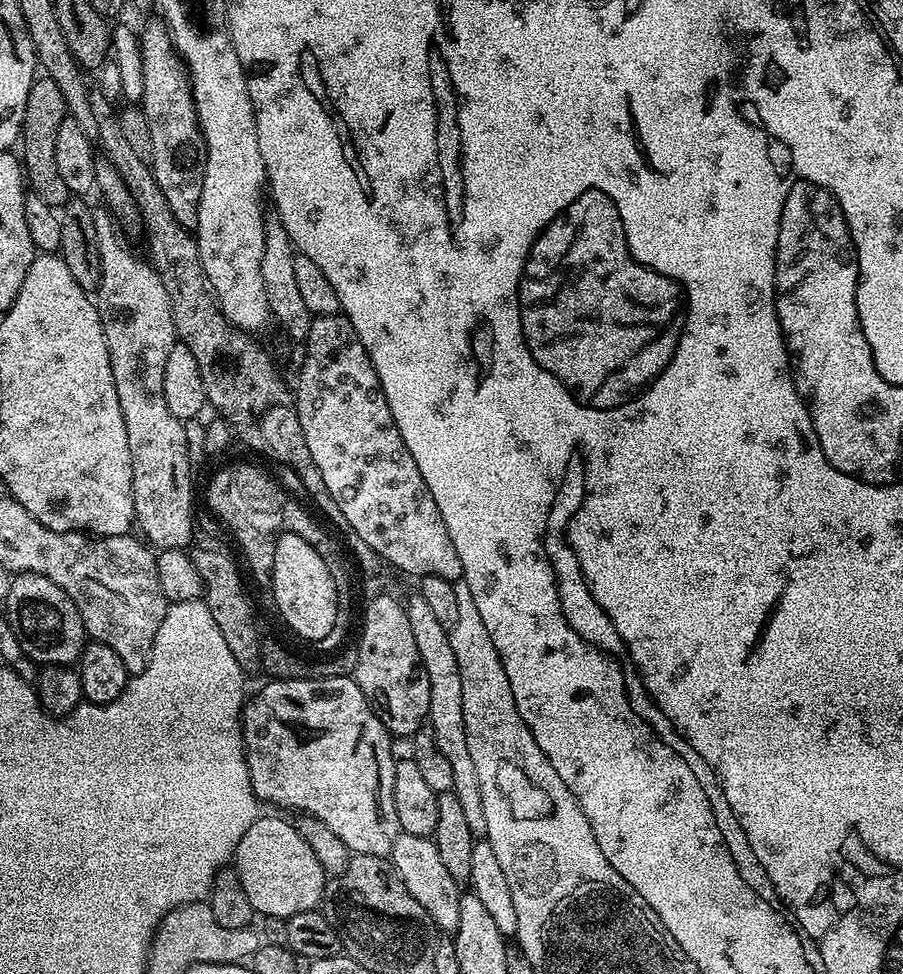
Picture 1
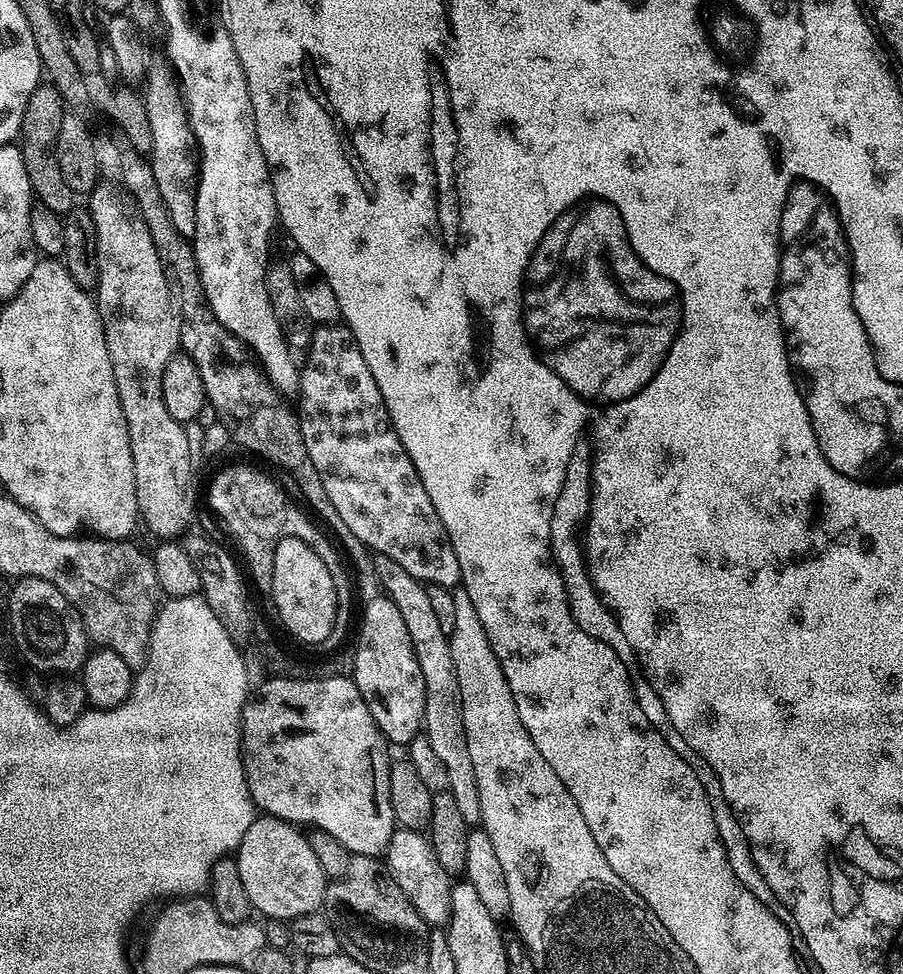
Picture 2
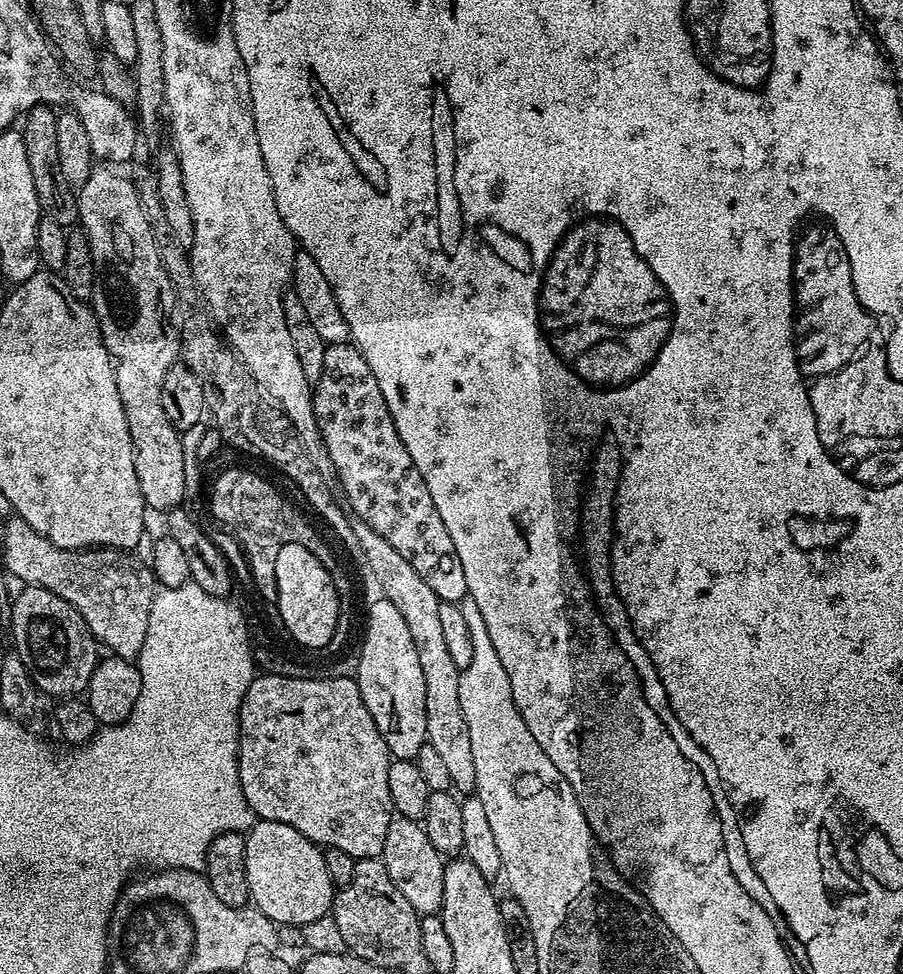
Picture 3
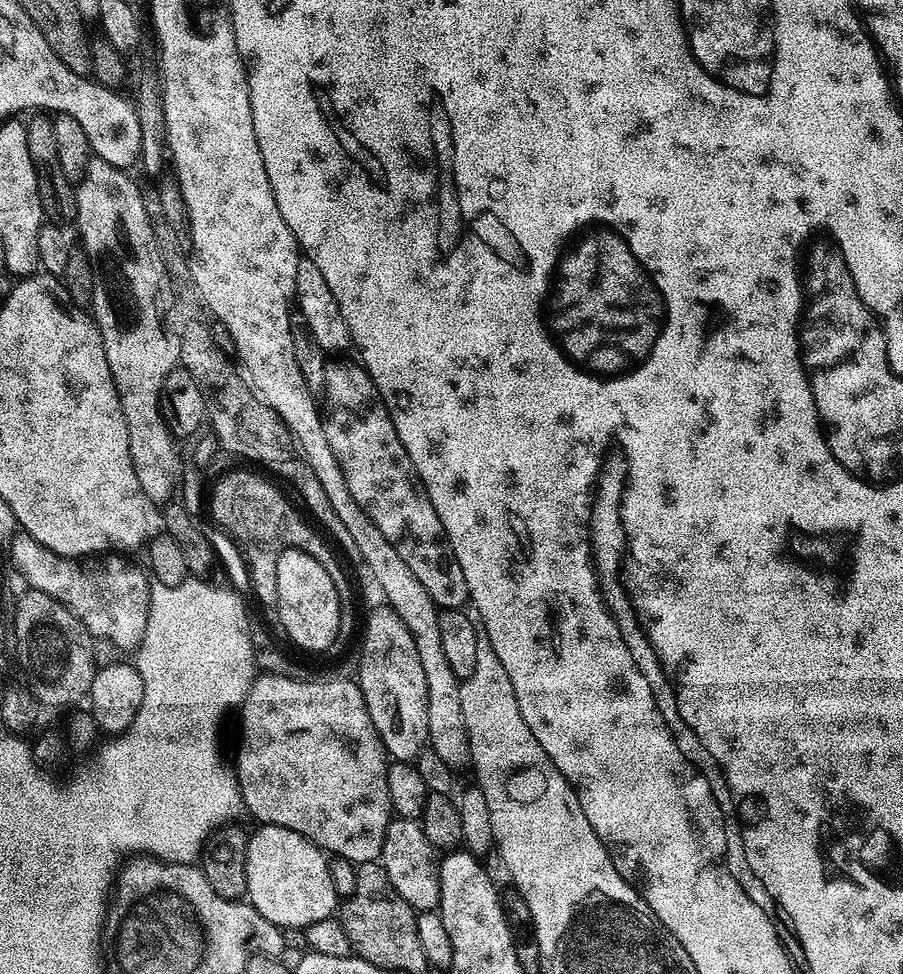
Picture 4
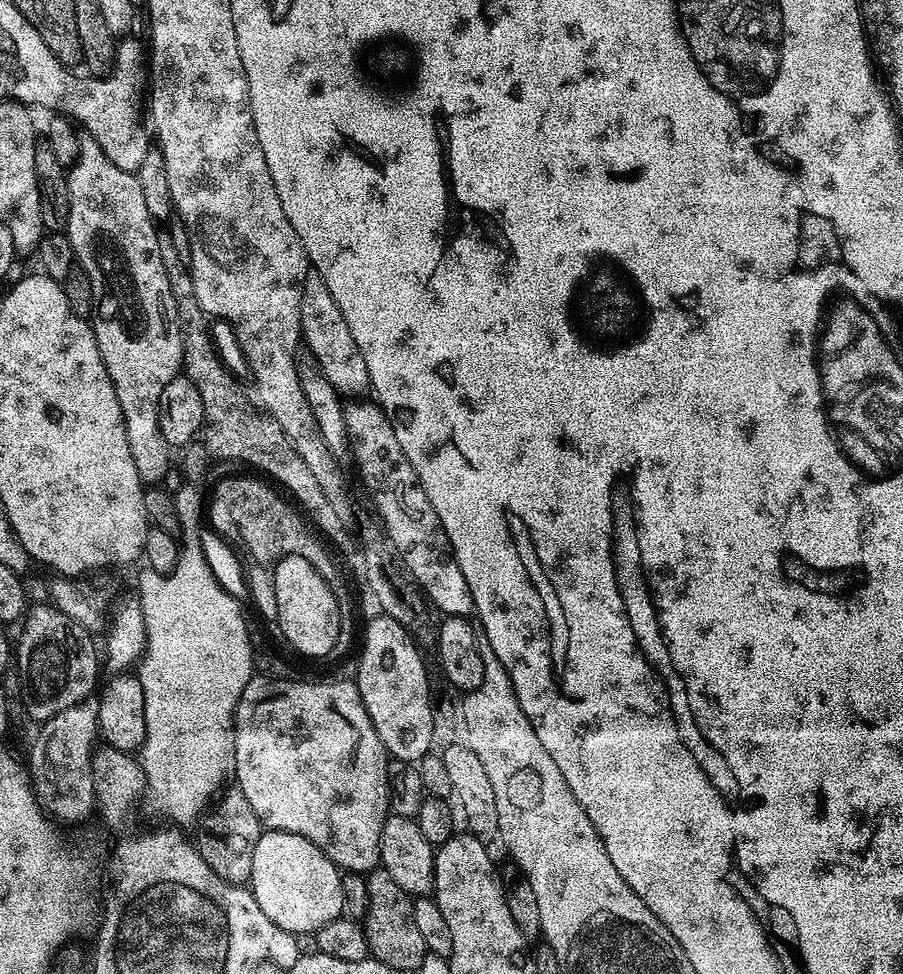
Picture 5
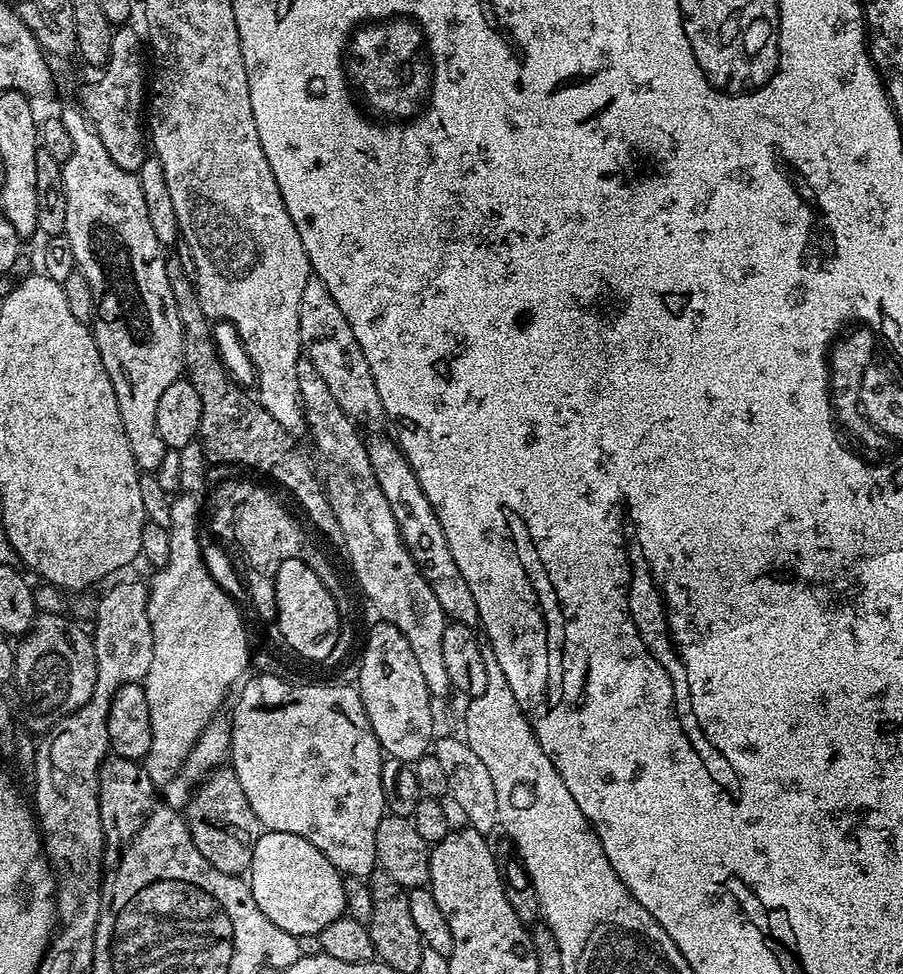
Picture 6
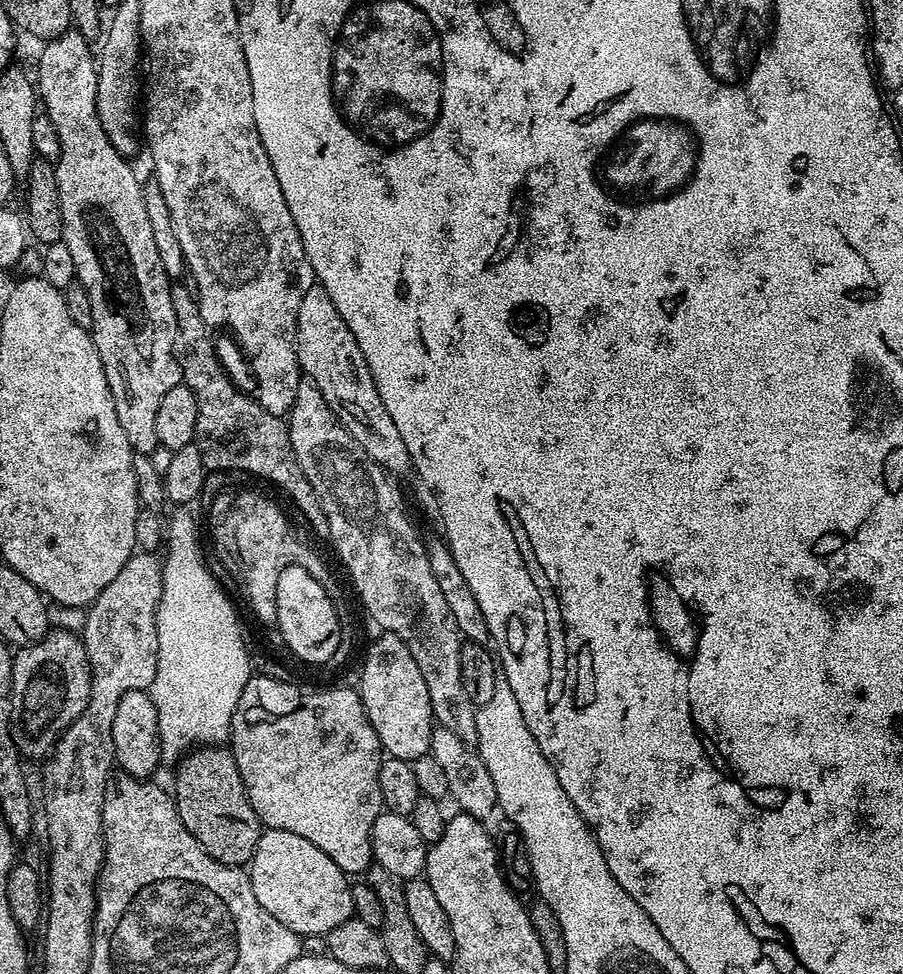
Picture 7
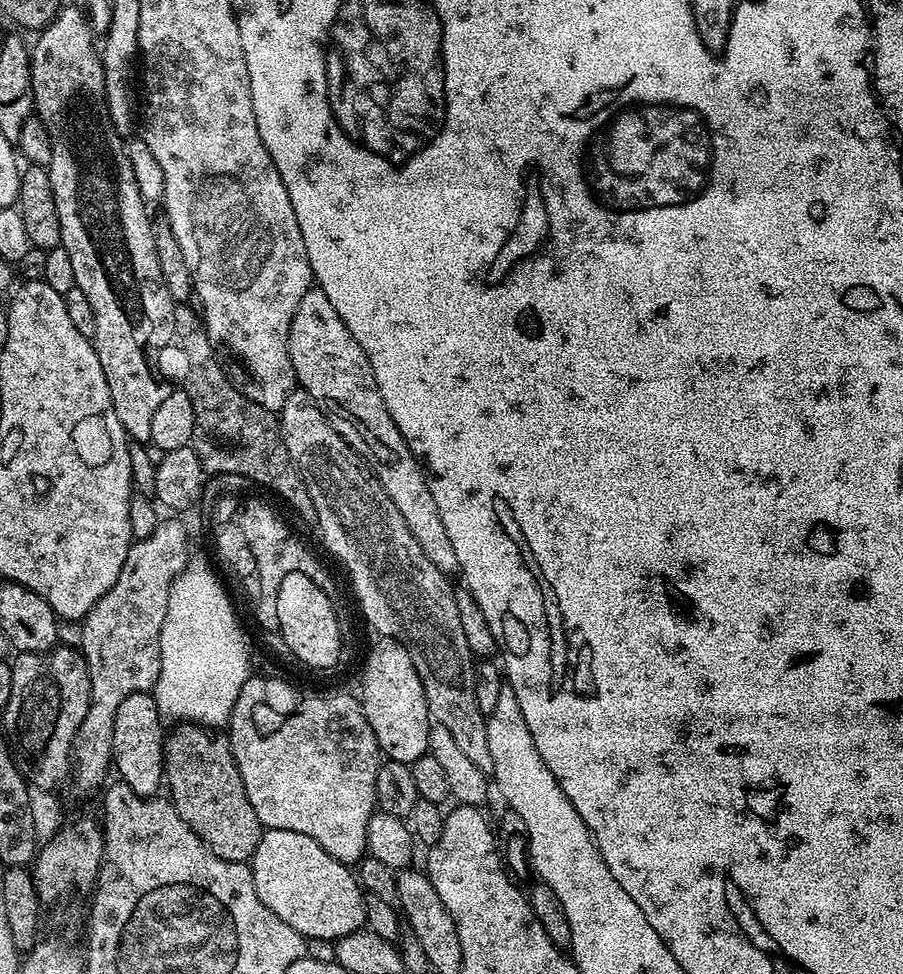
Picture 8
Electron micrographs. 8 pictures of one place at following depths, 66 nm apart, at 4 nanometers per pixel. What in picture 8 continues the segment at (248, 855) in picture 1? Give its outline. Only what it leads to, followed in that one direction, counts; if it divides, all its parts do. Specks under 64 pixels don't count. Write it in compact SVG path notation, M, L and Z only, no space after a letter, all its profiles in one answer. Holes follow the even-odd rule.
M269 828L261 835L250 867L258 898L286 926L294 926L308 940L326 938L335 942L365 927L366 896L359 879L349 865L326 854L314 838L294 834L294 830Z

